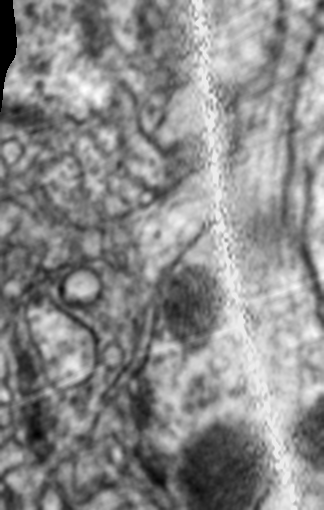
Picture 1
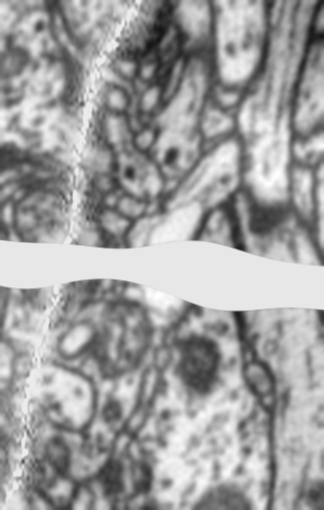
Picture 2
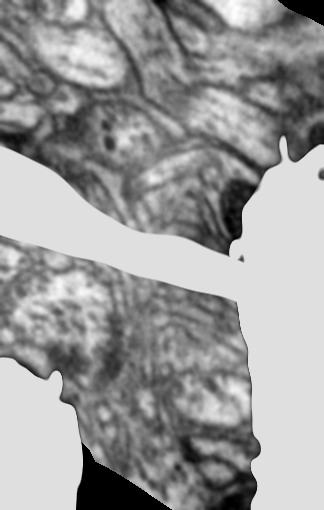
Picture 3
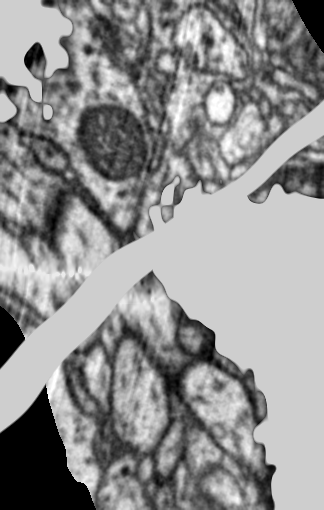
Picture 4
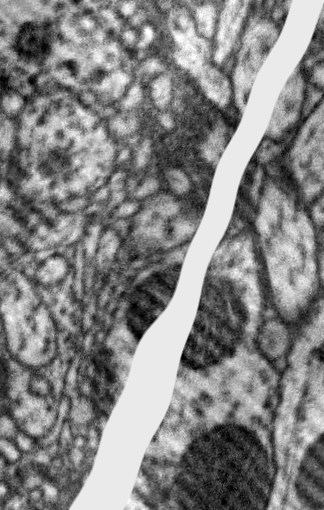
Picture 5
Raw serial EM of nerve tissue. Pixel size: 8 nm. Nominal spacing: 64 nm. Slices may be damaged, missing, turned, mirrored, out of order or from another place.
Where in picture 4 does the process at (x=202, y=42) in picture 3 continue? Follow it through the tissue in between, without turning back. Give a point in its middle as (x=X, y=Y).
(x=98, y=375)

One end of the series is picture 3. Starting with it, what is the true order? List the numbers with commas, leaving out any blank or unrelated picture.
3, 5, 4, 1, 2

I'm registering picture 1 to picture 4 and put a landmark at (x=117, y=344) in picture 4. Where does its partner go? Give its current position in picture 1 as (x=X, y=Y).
(x=308, y=148)

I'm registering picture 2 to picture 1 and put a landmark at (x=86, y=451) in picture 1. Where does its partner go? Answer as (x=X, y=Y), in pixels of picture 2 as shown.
(x=89, y=503)

